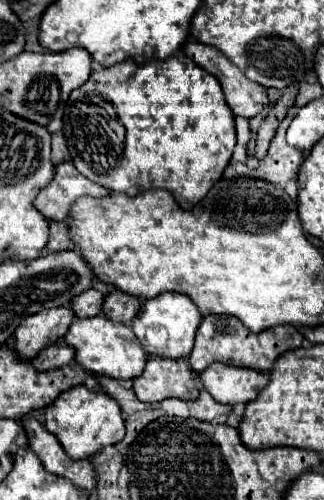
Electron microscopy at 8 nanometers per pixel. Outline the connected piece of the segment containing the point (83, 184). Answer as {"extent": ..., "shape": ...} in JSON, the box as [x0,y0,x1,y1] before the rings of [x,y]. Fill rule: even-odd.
{"extent":[34,162,108,220],"shape":[[[60,162],[54,170],[54,180],[40,190],[34,200],[36,210],[40,210],[48,220],[68,220],[70,204],[80,196],[106,196],[108,190],[90,182],[82,176],[72,162]]]}

